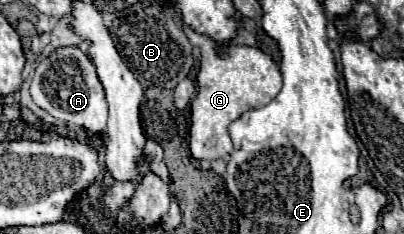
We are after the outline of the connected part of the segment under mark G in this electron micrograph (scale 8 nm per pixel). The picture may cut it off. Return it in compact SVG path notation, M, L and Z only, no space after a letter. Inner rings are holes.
M186 31L192 45L200 49L200 71L196 75L196 95L190 103L190 153L194 159L220 159L232 153L232 139L228 135L228 125L236 121L242 113L250 109L260 109L268 105L282 87L282 77L278 65L260 49L230 45L226 47L228 57L218 57L214 51L214 41L206 35L196 35Z

